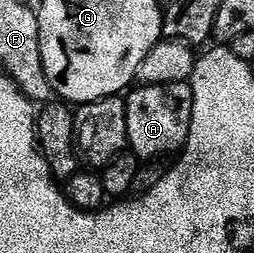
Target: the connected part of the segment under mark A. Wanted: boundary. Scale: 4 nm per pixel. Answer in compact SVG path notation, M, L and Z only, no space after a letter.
M187 82L145 83L129 90L126 95L126 129L131 154L141 161L160 161L165 158L163 155L175 156L183 151L190 133L193 109L192 88Z

